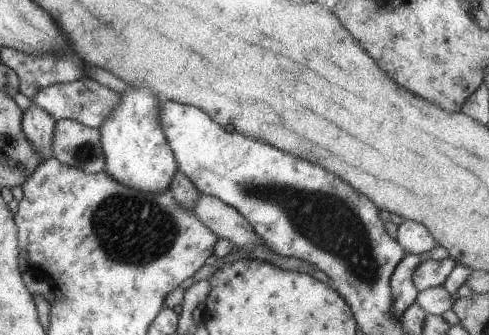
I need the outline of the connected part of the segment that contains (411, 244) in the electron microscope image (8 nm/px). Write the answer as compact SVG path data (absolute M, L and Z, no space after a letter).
M404 220L395 238L406 254L425 255L437 246L427 228L415 221Z

